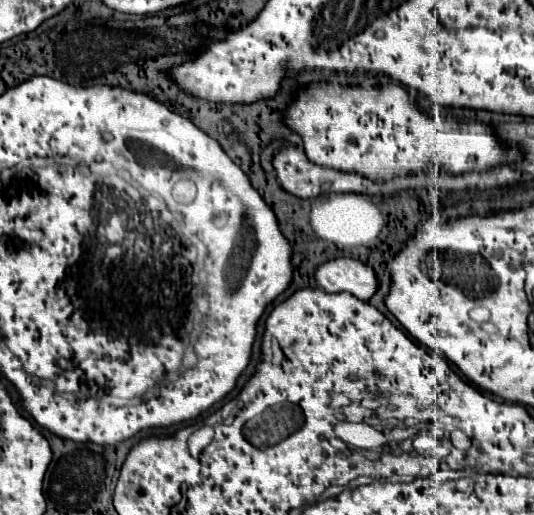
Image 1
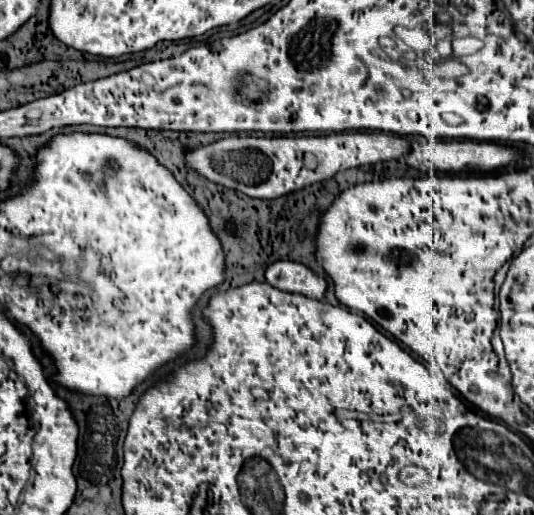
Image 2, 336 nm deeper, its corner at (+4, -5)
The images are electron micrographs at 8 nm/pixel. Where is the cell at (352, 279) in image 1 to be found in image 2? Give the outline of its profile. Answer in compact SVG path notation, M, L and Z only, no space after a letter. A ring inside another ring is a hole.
M292 261L272 263L266 267L264 277L266 277L266 283L270 283L280 291L300 293L310 299L324 299L326 281L320 279L302 263L292 263Z

